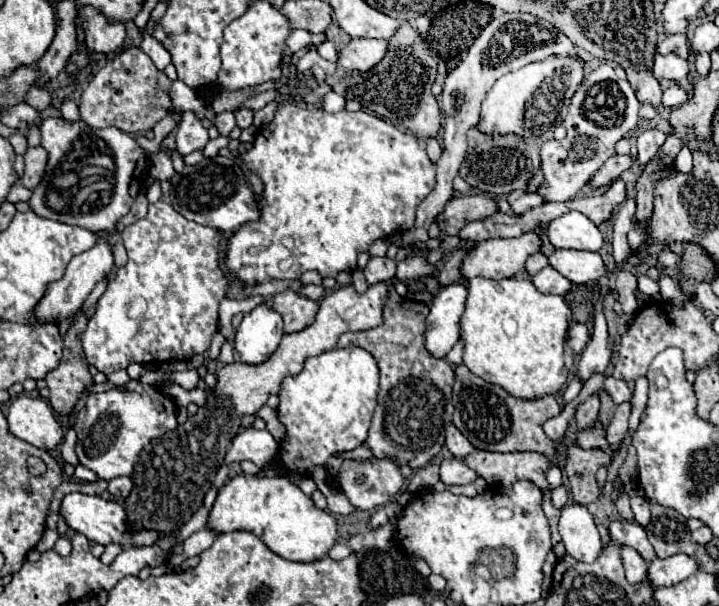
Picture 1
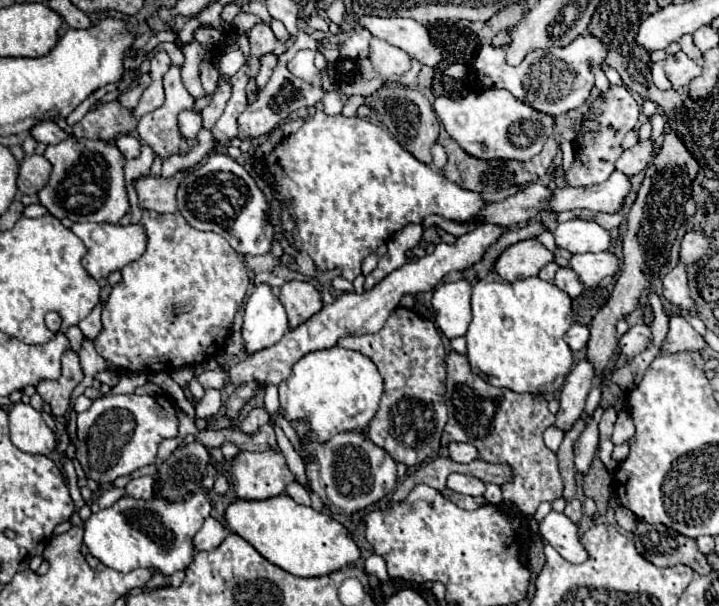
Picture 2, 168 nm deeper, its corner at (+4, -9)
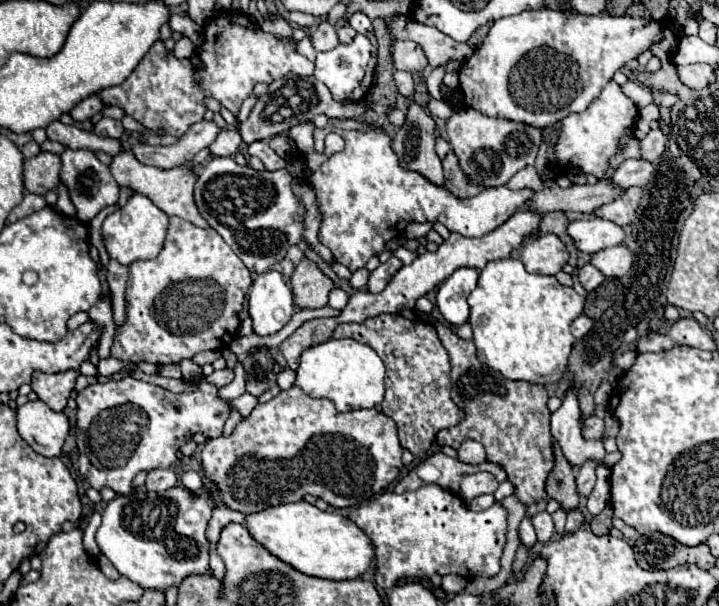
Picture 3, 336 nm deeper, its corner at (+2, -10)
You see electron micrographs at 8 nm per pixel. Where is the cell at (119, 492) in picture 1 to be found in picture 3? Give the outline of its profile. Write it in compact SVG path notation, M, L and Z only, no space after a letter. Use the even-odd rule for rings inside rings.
M165 468L165 470L151 470L147 474L147 488L161 492L161 490L169 490L173 486L177 486L177 474L173 468Z

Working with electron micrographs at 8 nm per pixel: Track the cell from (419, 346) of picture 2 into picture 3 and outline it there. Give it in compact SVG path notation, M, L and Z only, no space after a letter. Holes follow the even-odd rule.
M379 314L375 318L367 318L361 324L339 324L333 332L333 338L353 338L377 350L387 366L385 398L381 408L397 422L401 446L411 450L417 458L425 456L439 430L451 428L465 418L465 412L449 396L449 354L437 338L433 326L413 322L403 314Z

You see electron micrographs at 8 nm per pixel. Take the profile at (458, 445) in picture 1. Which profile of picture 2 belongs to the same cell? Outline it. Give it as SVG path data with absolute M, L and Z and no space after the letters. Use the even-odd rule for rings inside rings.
M449 443L447 447L449 451L449 457L457 463L471 463L473 459L477 459L477 449L473 445L467 445L467 443Z

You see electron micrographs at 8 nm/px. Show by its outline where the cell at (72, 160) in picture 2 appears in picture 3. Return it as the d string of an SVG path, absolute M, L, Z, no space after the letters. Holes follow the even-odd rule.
M65 150L61 154L63 160L63 168L61 168L61 180L67 184L71 200L77 208L77 218L83 222L89 222L91 218L95 218L99 214L101 208L111 206L117 202L119 198L119 184L115 182L115 178L109 174L109 168L99 162L95 158L95 154L91 150Z

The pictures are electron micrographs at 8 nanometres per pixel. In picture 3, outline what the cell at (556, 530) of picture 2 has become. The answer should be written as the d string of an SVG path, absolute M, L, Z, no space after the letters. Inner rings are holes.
M543 510L543 512L533 514L529 520L531 520L531 524L533 524L535 532L537 532L537 540L539 540L539 542L549 542L549 540L551 540L551 536L555 534L551 514L547 514L547 512Z

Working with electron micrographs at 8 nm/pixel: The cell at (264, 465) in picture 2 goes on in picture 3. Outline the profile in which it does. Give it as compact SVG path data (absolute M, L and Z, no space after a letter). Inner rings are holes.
M293 386L265 404L257 404L249 418L241 420L229 436L209 438L201 450L201 466L205 478L219 488L227 508L253 514L269 506L303 500L305 494L313 494L335 508L361 506L399 476L403 468L401 454L397 424L379 406L337 412L331 400L311 398L299 386Z

